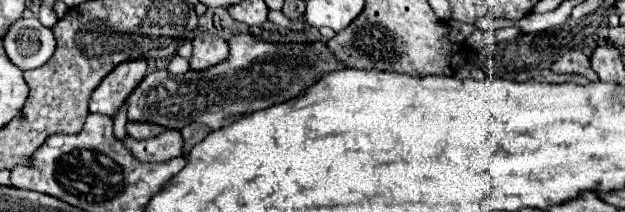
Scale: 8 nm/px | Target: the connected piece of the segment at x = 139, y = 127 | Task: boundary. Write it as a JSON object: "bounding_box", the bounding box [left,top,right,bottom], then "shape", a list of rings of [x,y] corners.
{"bounding_box":[126,122,164,140],"shape":[[[128,122],[126,124],[126,128],[128,128],[128,134],[134,138],[134,140],[146,140],[146,138],[154,138],[154,136],[158,136],[158,134],[162,134],[164,132],[164,128],[162,126],[152,126],[152,124],[144,124],[144,122]]]}

